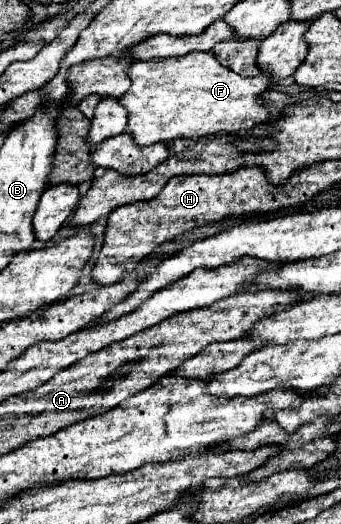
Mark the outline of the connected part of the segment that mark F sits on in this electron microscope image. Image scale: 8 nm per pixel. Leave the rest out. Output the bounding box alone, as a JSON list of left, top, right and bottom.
[120,51,270,147]

